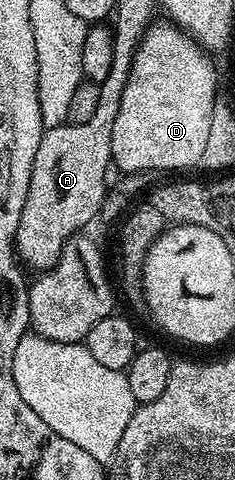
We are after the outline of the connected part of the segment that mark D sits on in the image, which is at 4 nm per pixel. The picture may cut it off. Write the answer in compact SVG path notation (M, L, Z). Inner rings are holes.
M159 22L151 23L145 34L142 36L142 41L138 44L136 54L132 58L132 70L128 74L128 82L124 86L124 98L120 98L120 111L116 114L116 122L112 122L112 154L110 159L115 169L119 173L125 174L128 172L156 172L165 174L173 168L190 168L198 159L200 161L207 155L206 147L208 146L209 126L212 125L216 103L214 103L214 95L218 92L218 76L214 73L214 64L211 57L208 55L205 48L198 43L197 40L183 32L177 24L173 22L165 22L166 24L158 24Z

